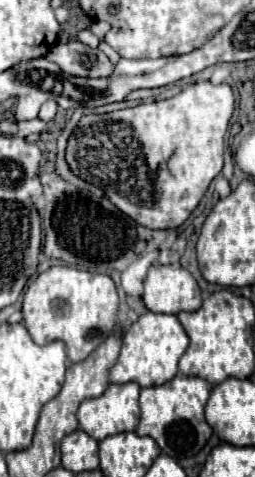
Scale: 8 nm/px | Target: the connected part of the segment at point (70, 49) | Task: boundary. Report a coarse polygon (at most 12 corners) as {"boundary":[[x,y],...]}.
{"boundary":[[79,41],[55,45],[47,59],[73,77],[107,77],[113,63]]}

